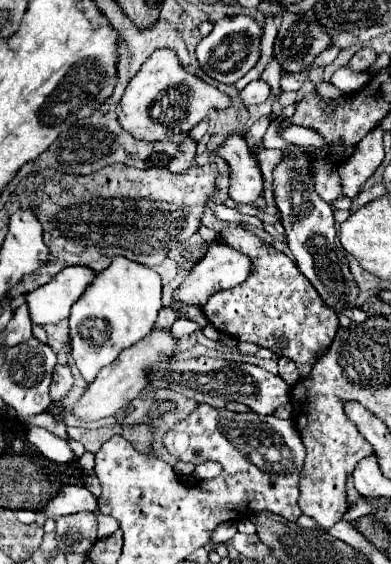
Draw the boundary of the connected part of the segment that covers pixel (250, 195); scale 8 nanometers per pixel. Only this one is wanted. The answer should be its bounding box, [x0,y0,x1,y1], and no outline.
[218,133,264,205]

